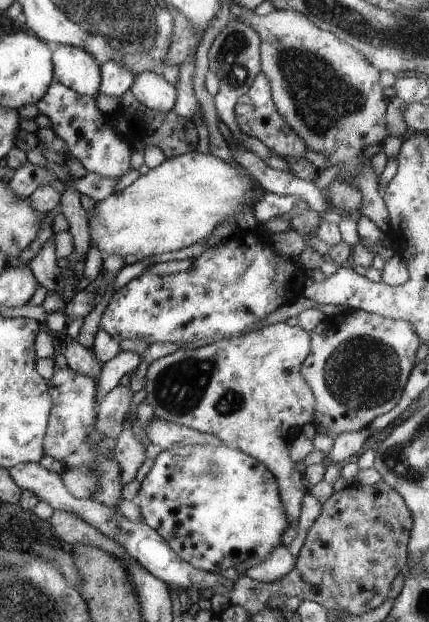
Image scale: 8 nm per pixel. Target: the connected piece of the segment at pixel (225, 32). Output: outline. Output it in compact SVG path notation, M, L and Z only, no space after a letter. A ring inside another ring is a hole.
M237 18L229 19L225 28L219 31L213 43L209 47L208 60L210 63L209 71L213 71L219 78L220 88L218 94L214 96L218 117L232 132L232 138L243 144L261 160L266 160L271 156L271 151L257 137L249 137L243 133L236 122L234 112L235 104L241 95L247 93L252 86L257 74L262 71L260 62L260 35L243 20Z

